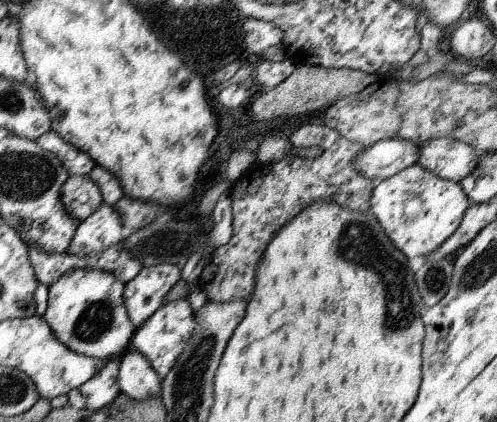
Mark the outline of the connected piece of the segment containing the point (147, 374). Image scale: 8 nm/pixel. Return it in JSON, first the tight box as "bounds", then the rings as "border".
{"bounds":[118,348,162,401],"border":[[[128,348],[120,360],[118,382],[122,393],[137,401],[162,394],[162,378],[143,354]]]}

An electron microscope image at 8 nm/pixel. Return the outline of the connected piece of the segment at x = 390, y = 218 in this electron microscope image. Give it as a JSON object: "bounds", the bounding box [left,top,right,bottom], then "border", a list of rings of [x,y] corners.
{"bounds":[370,162,470,258],"border":[[[416,162],[390,178],[376,182],[370,208],[394,246],[407,258],[428,256],[456,232],[470,200],[460,183],[441,179]]]}

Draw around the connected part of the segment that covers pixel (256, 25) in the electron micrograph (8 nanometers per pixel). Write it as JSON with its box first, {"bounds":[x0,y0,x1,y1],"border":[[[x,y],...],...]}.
{"bounds":[241,17,283,56],"border":[[[246,17],[241,21],[241,30],[244,32],[246,50],[258,56],[266,48],[281,42],[283,37],[283,32],[274,23],[252,17]]]}

